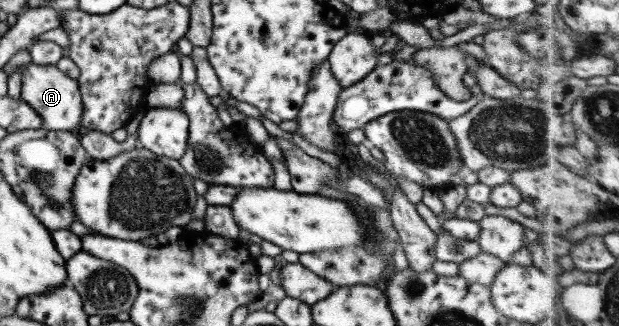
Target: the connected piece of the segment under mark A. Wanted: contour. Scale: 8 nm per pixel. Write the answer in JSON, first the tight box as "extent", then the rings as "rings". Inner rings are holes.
{"extent":[19,63,82,135],"rings":[[[28,63],[20,69],[21,89],[19,99],[24,100],[39,116],[41,127],[47,131],[69,131],[79,135],[82,117],[82,98],[77,80],[66,77],[55,65],[34,65]]]}

